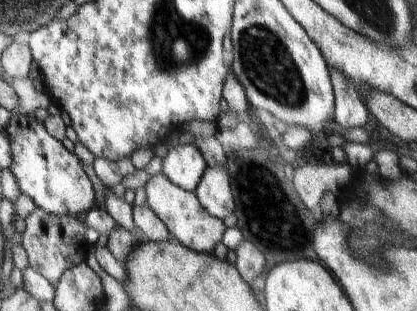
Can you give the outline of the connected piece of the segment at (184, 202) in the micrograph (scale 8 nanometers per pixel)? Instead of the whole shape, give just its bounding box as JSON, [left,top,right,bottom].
[145,172,225,253]

